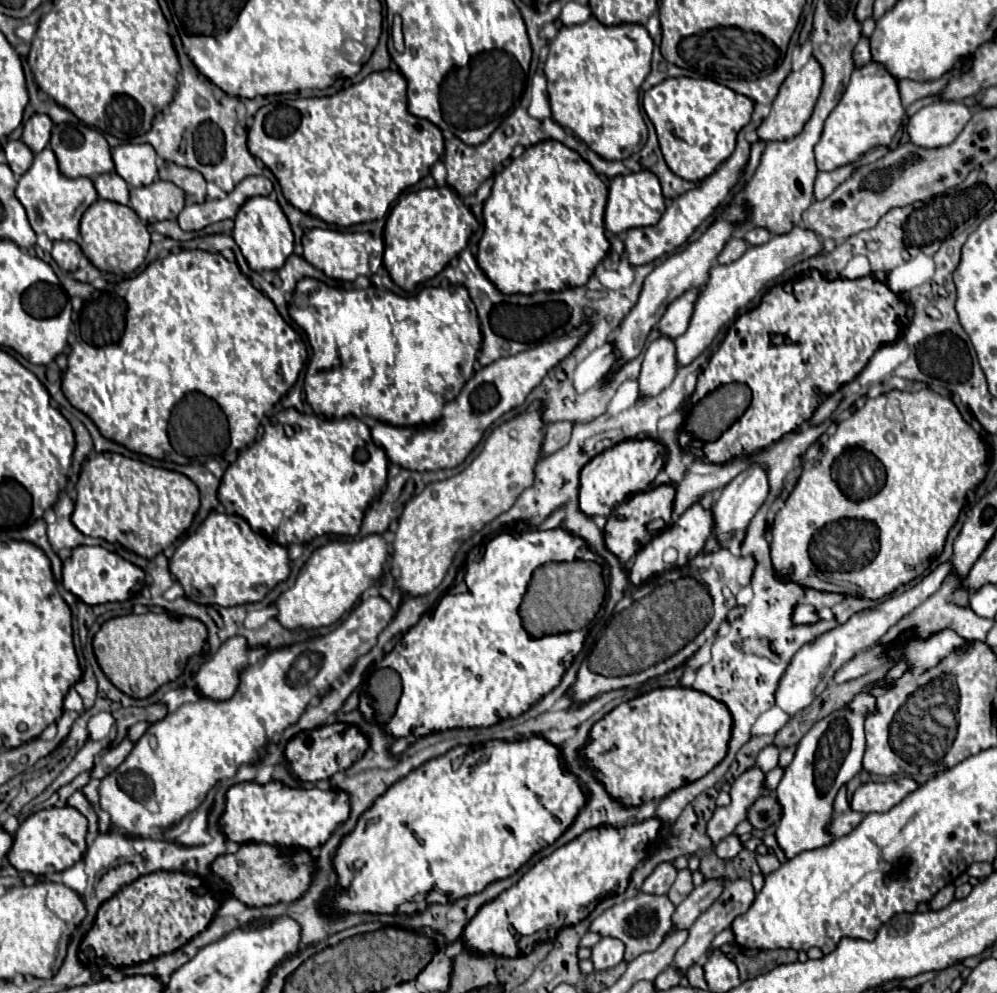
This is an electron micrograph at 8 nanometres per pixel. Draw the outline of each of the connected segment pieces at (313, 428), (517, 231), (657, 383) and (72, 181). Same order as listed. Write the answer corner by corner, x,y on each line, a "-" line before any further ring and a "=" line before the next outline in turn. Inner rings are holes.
291,410
289,424
293,426
293,438
283,432
283,418
265,426
259,442
249,446
223,474
219,486
219,502
227,512
233,512
249,522
253,532
259,532
281,546
303,544
323,534
349,534
359,532
363,514
371,500
379,496
388,480
389,460
381,446
375,446
371,432
359,418
327,420
317,414
301,414
=
547,140
547,142
539,142
533,144
529,148
525,148
525,152
511,160
509,166
505,166
497,176
495,176
495,184
491,190
491,196
485,200
483,206
483,220
485,220
485,232
483,238
479,242
479,252
477,252
477,262
481,266
481,270
489,276
489,280
497,286
499,292
505,294
533,294
537,290
551,290
551,292
561,292
561,290
569,290
569,288
577,288
577,286
585,286
589,276
593,274
595,266
607,256
611,244
605,236
605,224
603,224
603,212
607,204
608,188
603,184
603,180
597,176
597,172
591,168
591,164
587,160
583,160
575,150
567,148
565,144
557,142
557,140
=
659,336
645,350
645,360
641,366
641,394
655,396
665,390
677,374
677,350
675,340
669,336
=
45,148
39,154
35,154
31,168
19,178
15,194
19,202
25,206
29,224
35,230
35,234
45,234
51,242
77,240
79,220
83,212
99,198
89,178
67,178
59,170
59,162
51,148

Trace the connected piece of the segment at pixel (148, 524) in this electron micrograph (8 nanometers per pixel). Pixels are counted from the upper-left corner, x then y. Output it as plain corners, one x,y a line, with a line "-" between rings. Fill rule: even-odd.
111,452
83,464
76,490
73,524
87,536
119,542
143,558
155,558
177,542
199,508
199,490
187,476

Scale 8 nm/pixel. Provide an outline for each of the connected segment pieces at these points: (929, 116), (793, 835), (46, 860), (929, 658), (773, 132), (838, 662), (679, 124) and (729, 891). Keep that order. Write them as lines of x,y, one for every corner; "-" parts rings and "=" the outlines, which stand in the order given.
935,100
923,106
909,118
909,138
923,148
937,148
951,144
971,118
971,110
963,102
=
869,688
859,692
851,700
849,708
841,708
825,716
801,738
795,758
785,768
785,774
775,790
775,796
783,810
779,826
775,830
775,838
779,848
785,852
785,858
789,860
805,850
829,846
835,840
835,836
829,832
829,826
833,822
833,802
839,788
861,770
865,752
863,720
867,712
873,710
873,696
869,696
=
47,808
31,814
15,832
13,848
9,850
7,858
19,872
33,872
33,874
47,874
47,872
63,872
79,862
87,850
87,818
71,808
=
943,630
943,632
927,638
925,642
903,638
905,650
901,654
905,654
909,658
909,662
899,662
895,668
889,670
887,678
883,682
879,682
879,684
881,686
889,686
905,670
923,672
925,668
931,668
933,664
937,664
937,660
941,660
941,656
947,656
949,652
953,652
955,646
961,646
963,642
965,640
961,636
957,636
955,632
951,632
951,630
=
811,58
801,70
789,72
789,76
785,78
785,82
779,88
777,98
771,104
769,116
757,128
759,140
777,142
777,140
791,140
793,136
797,136
813,112
813,104
817,102
819,90
821,90
821,66
817,64
817,60
=
951,562
939,564
931,574
927,574
913,588
905,590
899,596
893,596
893,598
881,602
875,608
867,608
867,610
851,616
843,626
837,626
831,632
825,632
825,636
821,636
813,644
807,644
805,648
801,648
801,652
797,652
797,656
793,656
793,660
791,660
785,676
781,678
781,684
777,688
777,696
775,696
777,698
775,704
781,710
785,710
789,716
793,716
799,710
807,708
829,686
829,682
833,680
835,672
847,660
851,660
857,652
871,648
887,632
887,628
891,628
893,624
897,624
905,614
913,612
919,604
923,604
929,596
933,596
941,588
941,584
943,584
943,580
945,580
945,576
949,572
951,572
=
667,78
643,94
643,110
653,122
667,166
689,182
709,178
727,160
737,134
751,122
753,102
731,88
707,78
=
737,878
737,880
729,882
729,884
725,884
723,894
721,894
721,896
713,902
713,906
711,906
707,912
703,912
703,914
695,920
695,924
689,928
689,938
687,938
687,942
677,950
677,956
675,956
675,960
673,960
675,966
677,966
681,972
685,972
691,964
701,962
703,956
705,956
705,952
707,952
707,948
709,948
709,944
711,944
711,940
713,940
721,930
729,928
731,922
733,922
737,916
745,914
745,912
749,910
749,906
753,904
753,900
755,900
755,892
753,892
753,886
751,886
749,880

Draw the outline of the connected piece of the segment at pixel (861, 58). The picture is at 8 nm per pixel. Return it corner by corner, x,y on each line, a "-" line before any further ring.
861,36
861,40
857,42
853,58
855,58
855,66
865,64
865,60
871,60
871,50
869,50
869,38
867,36

